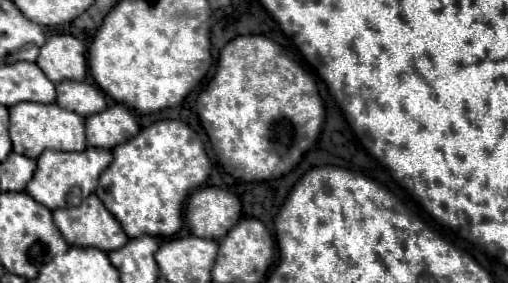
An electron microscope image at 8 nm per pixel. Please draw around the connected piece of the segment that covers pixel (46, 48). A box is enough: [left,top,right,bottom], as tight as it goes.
[37,34,87,84]

